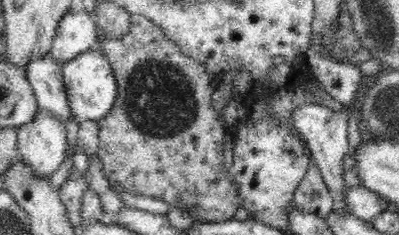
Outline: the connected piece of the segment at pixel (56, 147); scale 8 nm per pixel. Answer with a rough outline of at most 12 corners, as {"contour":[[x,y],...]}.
{"contour":[[50,111],[17,129],[20,158],[51,178],[66,156],[64,123]]}

